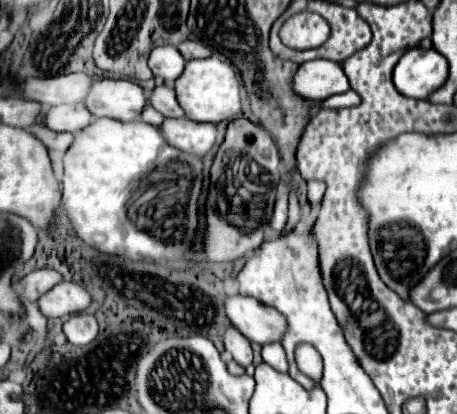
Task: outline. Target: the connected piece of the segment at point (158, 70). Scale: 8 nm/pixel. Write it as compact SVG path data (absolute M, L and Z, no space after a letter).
M159 46L153 48L151 56L149 56L149 68L153 72L153 76L163 78L165 82L173 82L183 74L187 60L181 56L181 52L177 52L175 46Z

